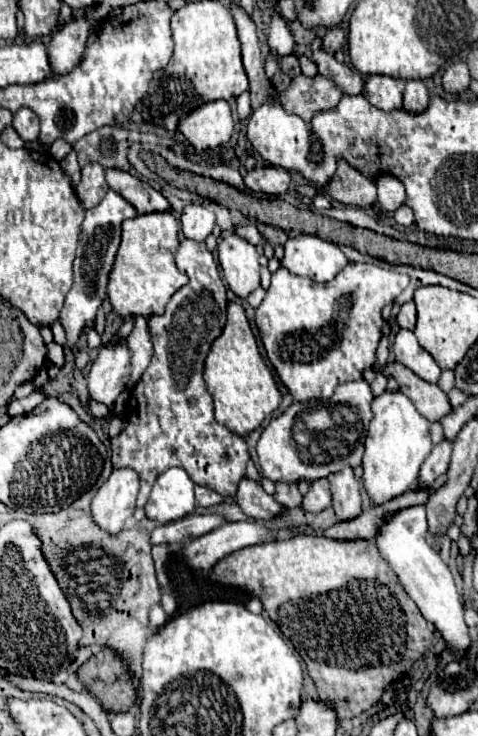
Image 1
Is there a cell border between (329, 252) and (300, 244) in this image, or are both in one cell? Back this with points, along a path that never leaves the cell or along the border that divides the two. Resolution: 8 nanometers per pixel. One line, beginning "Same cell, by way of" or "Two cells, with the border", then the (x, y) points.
Same cell, by way of (315, 245)

